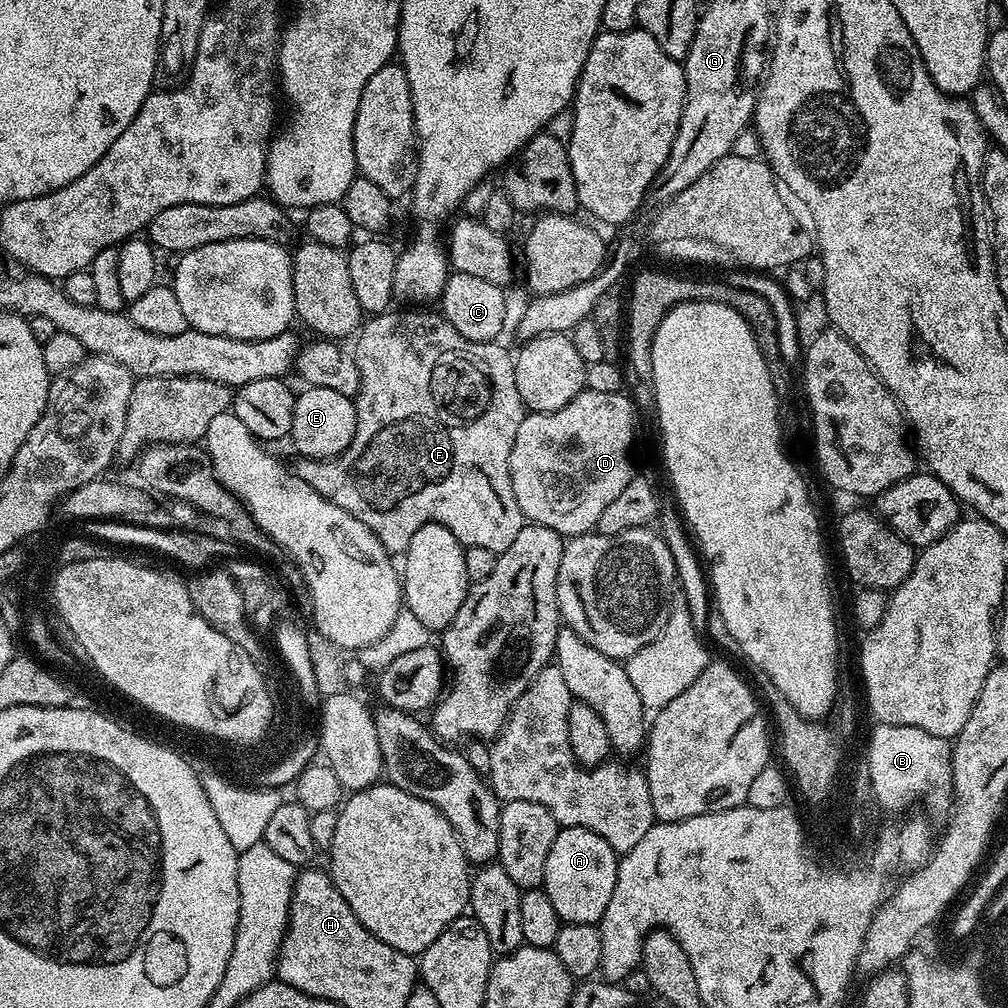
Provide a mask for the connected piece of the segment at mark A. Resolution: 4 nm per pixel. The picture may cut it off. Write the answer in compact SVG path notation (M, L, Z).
M560 828L554 838L554 846L550 846L550 854L546 854L546 874L544 875L544 893L550 898L554 910L558 910L558 918L565 924L599 925L606 905L610 902L610 894L614 894L614 882L618 874L618 854L594 830L589 828Z

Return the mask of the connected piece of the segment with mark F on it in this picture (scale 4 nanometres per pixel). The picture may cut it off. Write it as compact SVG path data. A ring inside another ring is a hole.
M389 310L379 314L372 314L363 321L358 335L355 337L356 348L354 355L358 374L360 375L360 391L354 397L356 406L356 433L348 449L340 456L333 456L330 460L297 459L294 471L302 482L314 486L318 494L334 502L342 510L354 514L362 526L366 526L382 542L382 546L390 554L402 554L410 546L410 538L422 526L427 524L441 524L458 538L458 542L465 546L482 546L486 550L497 554L504 552L510 542L514 542L518 530L522 530L526 523L522 510L518 506L518 498L514 498L514 486L510 482L510 450L514 446L514 434L518 434L518 426L522 426L522 418L526 409L522 398L518 394L516 385L516 365L513 353L507 352L500 342L470 342L450 326L439 311L433 310L404 310L395 312Z

